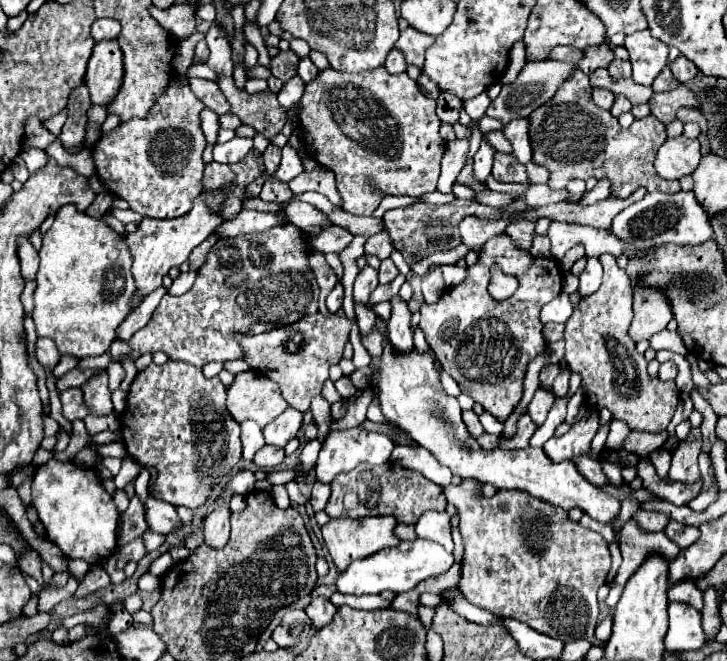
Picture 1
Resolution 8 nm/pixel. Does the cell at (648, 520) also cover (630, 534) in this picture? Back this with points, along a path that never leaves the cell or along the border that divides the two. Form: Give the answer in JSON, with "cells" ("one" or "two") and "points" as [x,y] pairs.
{"cells":"two","points":[[632,520],[635,520],[635,523],[638,524],[639,529],[641,529],[641,531],[647,533],[664,532]]}

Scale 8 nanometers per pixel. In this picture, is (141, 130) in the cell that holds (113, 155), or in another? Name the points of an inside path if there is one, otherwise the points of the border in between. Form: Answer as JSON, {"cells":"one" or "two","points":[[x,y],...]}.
{"cells":"one","points":[[116,148]]}

